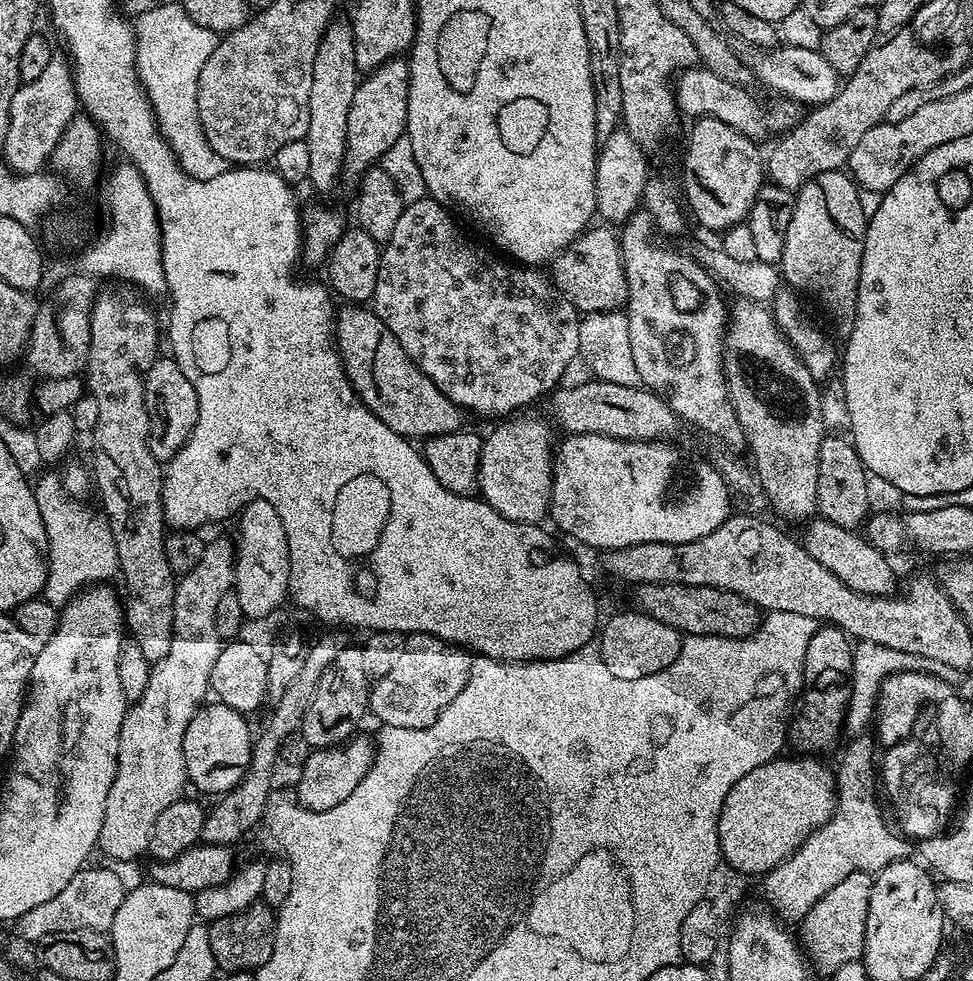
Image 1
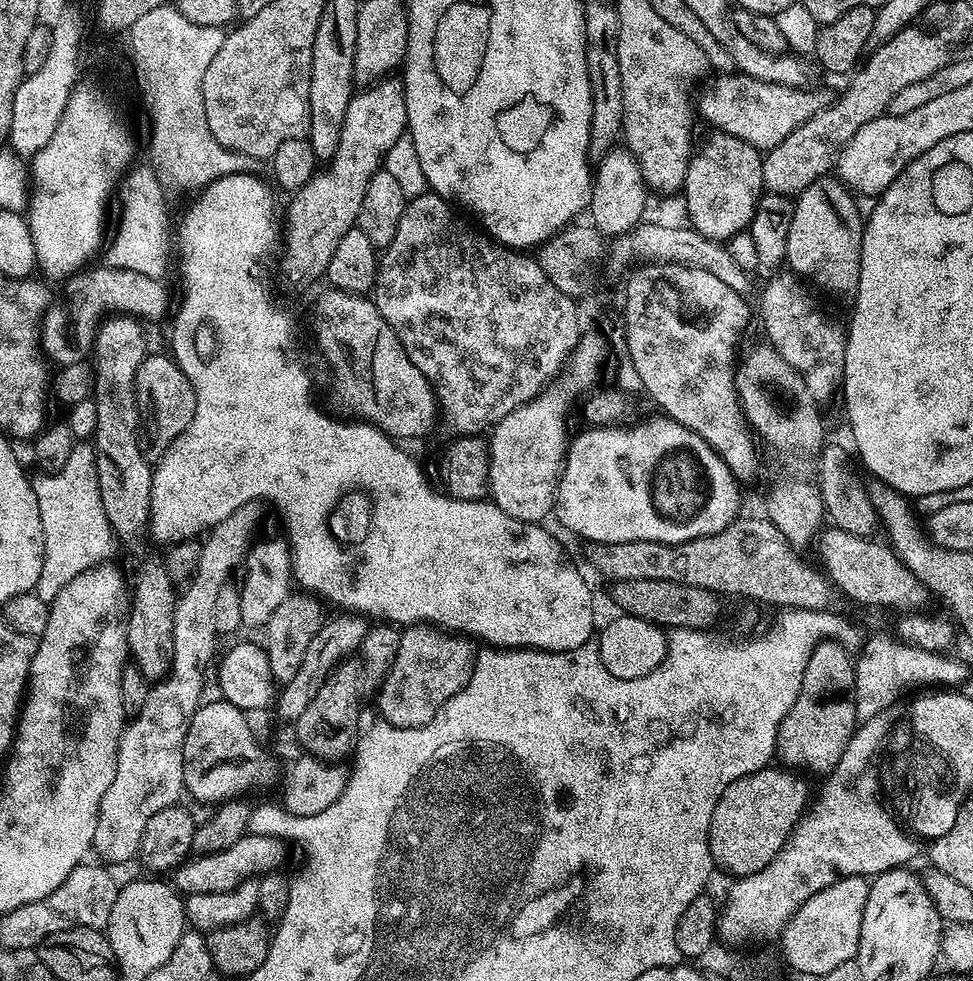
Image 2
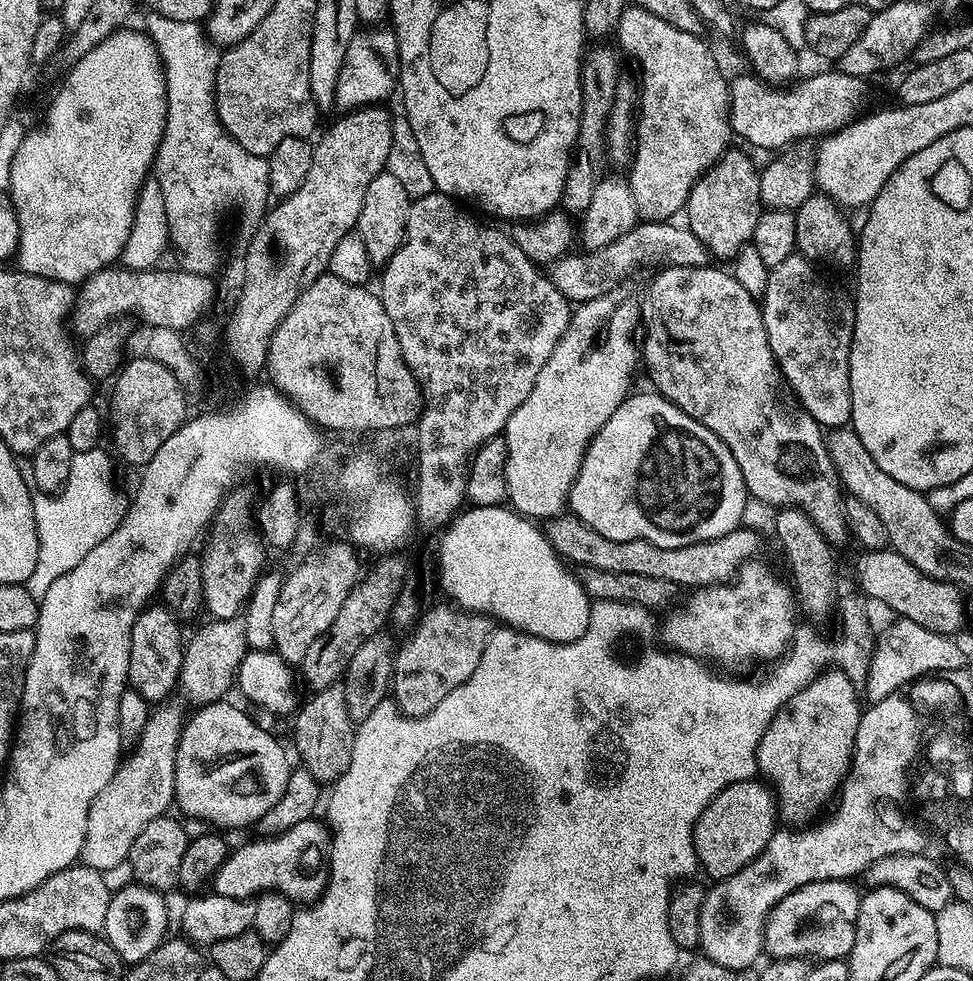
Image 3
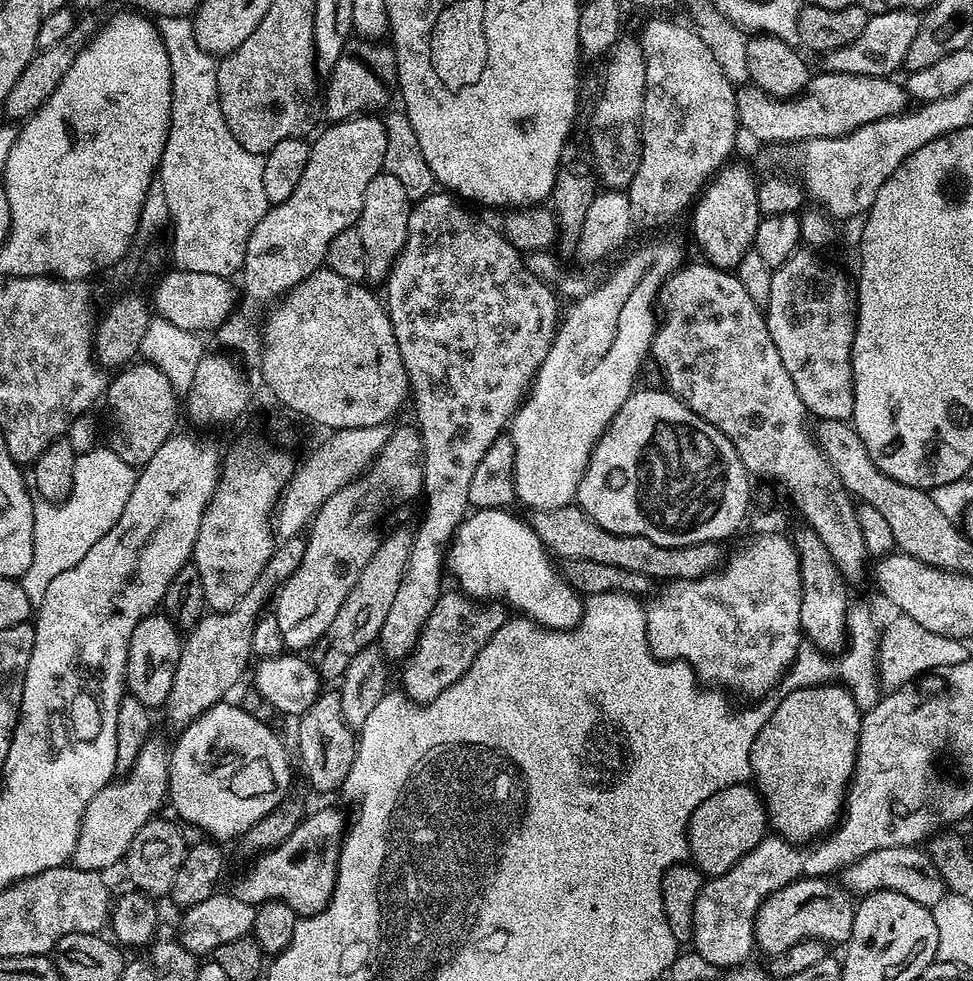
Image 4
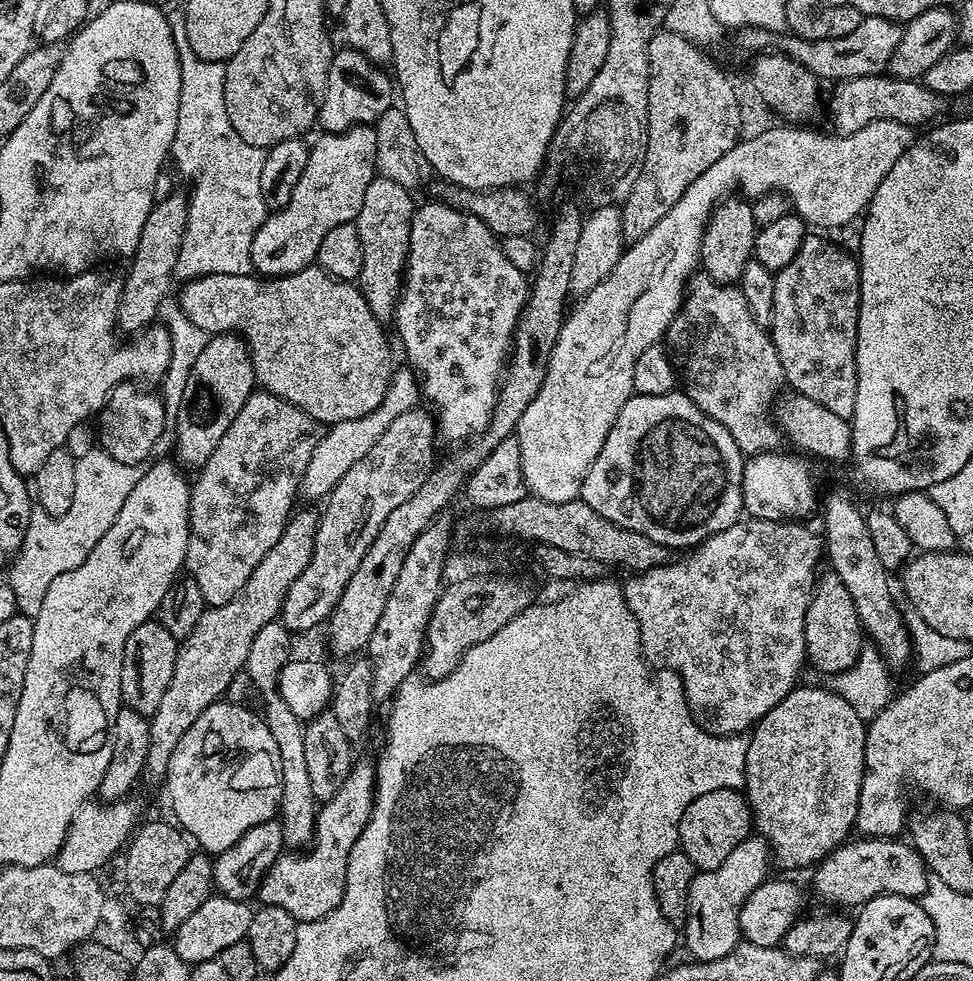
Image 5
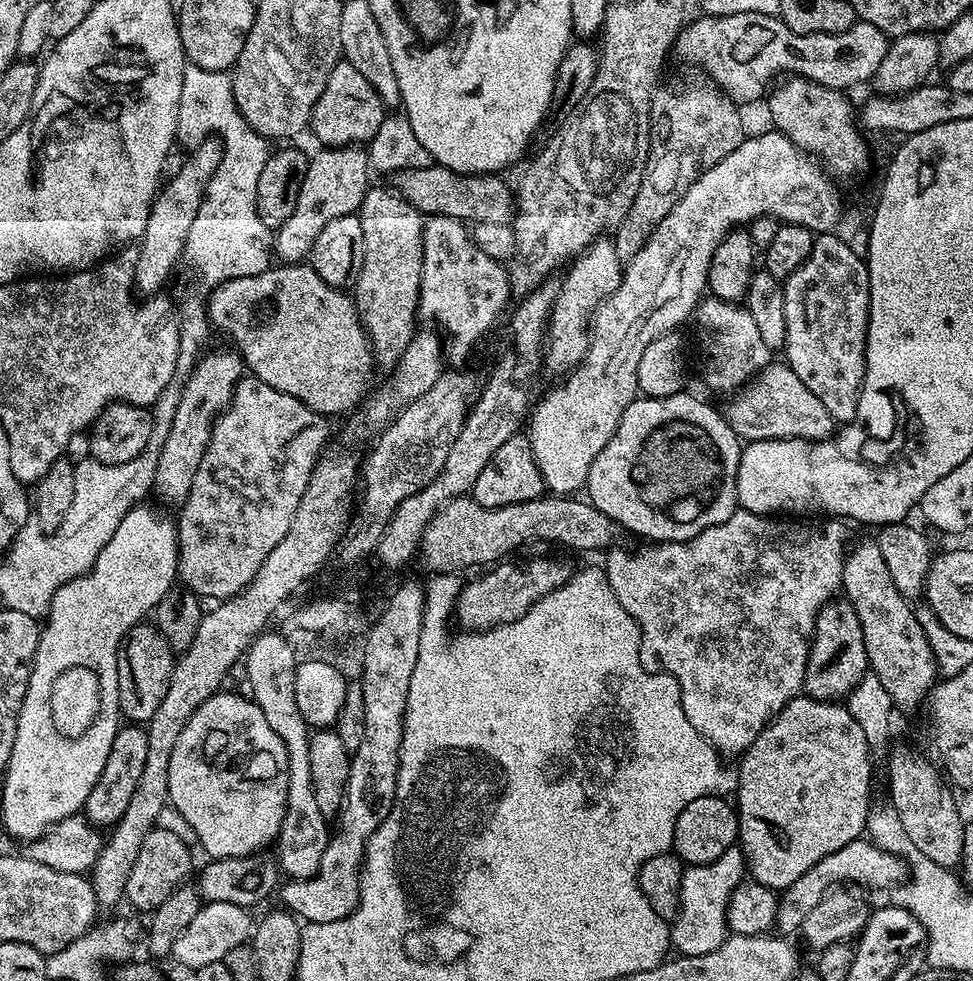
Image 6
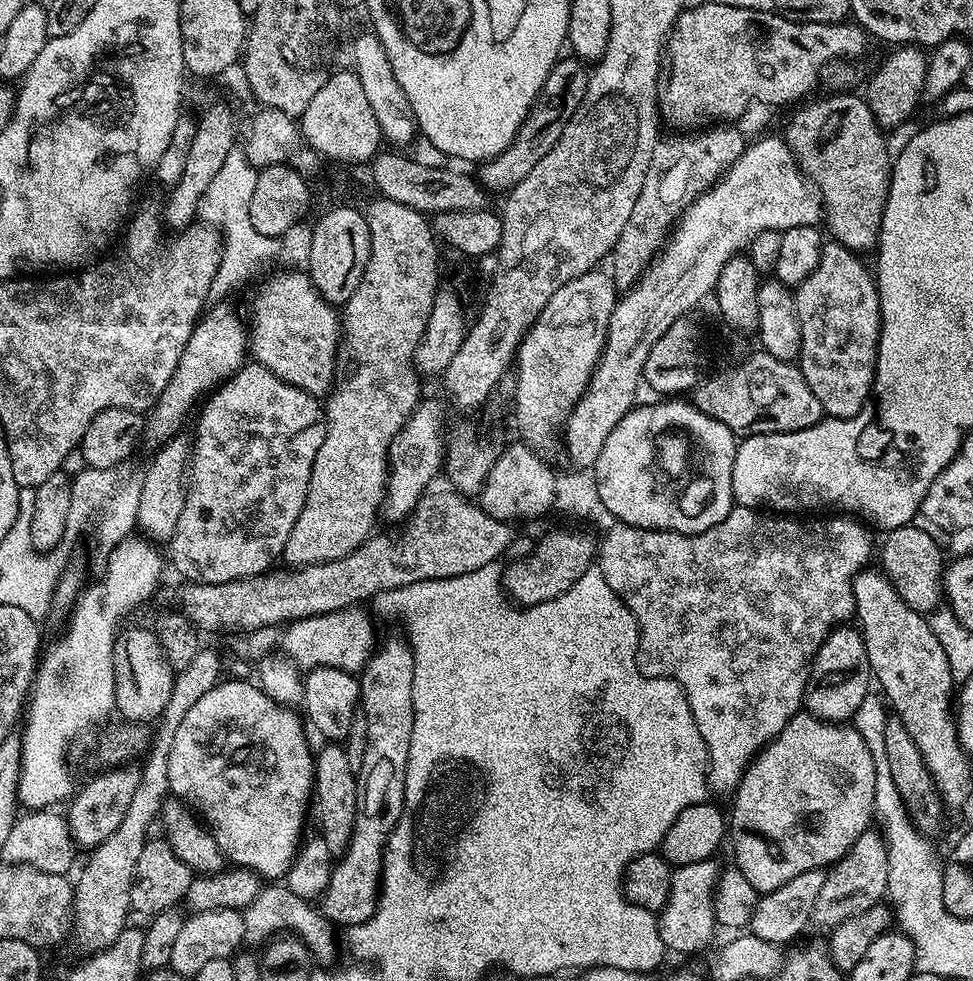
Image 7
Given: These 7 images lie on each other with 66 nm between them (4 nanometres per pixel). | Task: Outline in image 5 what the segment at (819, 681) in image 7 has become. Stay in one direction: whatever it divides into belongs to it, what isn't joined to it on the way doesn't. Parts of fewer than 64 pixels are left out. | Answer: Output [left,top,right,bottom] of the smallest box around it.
[804,570,866,674]

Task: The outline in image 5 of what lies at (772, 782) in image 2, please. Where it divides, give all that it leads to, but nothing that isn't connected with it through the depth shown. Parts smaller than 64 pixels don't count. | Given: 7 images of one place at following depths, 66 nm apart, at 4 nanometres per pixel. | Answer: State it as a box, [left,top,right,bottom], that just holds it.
[678,788,753,872]

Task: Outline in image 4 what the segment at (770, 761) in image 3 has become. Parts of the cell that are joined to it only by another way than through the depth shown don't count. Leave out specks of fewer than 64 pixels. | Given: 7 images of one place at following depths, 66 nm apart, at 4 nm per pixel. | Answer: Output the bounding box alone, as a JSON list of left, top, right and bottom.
[750,682,862,842]

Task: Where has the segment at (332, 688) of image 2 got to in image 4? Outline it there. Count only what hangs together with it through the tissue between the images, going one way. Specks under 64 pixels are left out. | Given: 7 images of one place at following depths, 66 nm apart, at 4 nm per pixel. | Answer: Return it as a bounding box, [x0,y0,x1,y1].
[296,691,357,792]

